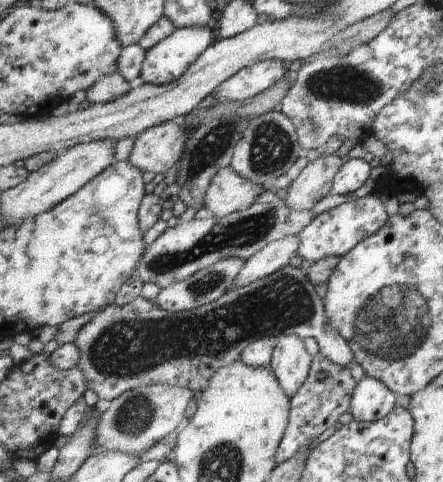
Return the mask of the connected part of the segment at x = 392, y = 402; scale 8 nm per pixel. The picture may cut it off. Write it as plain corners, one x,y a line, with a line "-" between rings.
365,374
357,383
349,412
355,420
375,422
399,406
398,398
382,380

